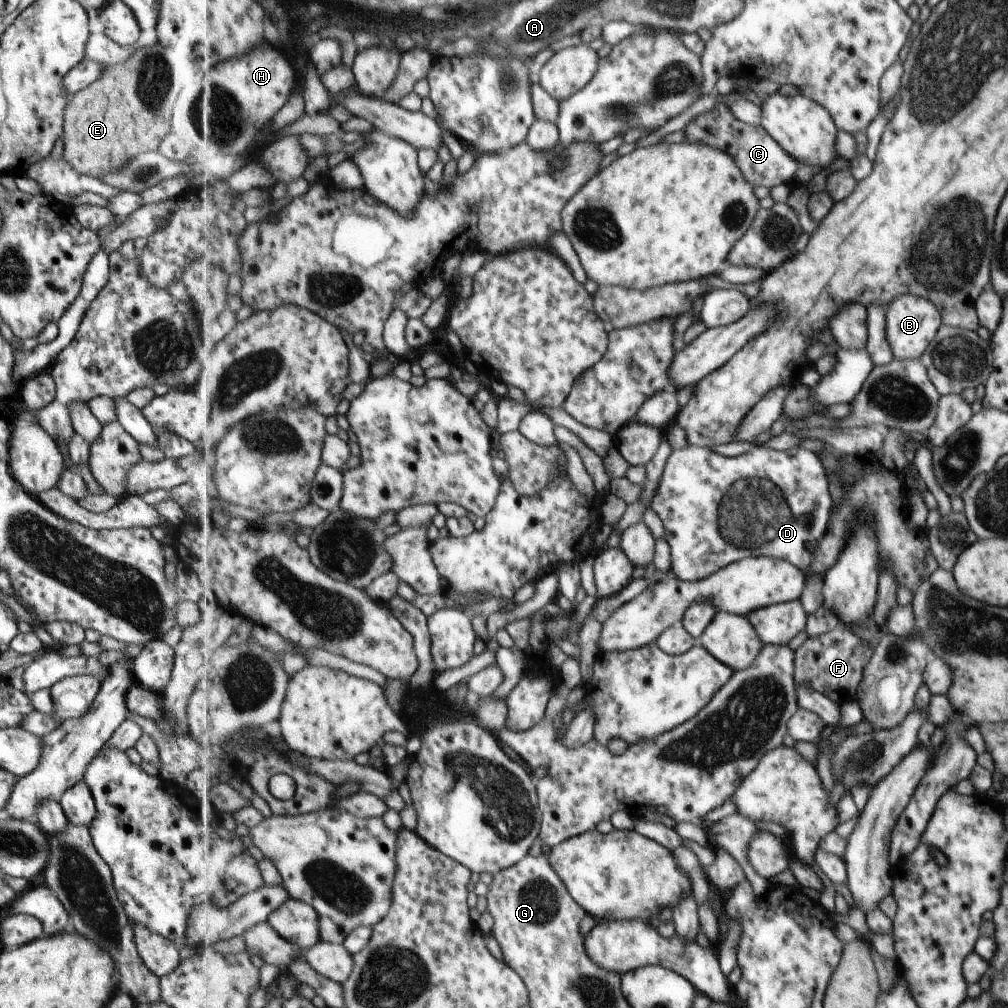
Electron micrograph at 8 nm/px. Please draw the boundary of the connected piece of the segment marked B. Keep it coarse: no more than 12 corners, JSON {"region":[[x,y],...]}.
{"region":[[898,296],[885,308],[895,359],[919,360],[941,326],[924,297]]}

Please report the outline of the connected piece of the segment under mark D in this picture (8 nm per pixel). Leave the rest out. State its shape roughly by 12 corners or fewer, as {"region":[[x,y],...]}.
{"region":[[675,449],[652,500],[672,570],[808,572],[833,498],[816,452]]}

